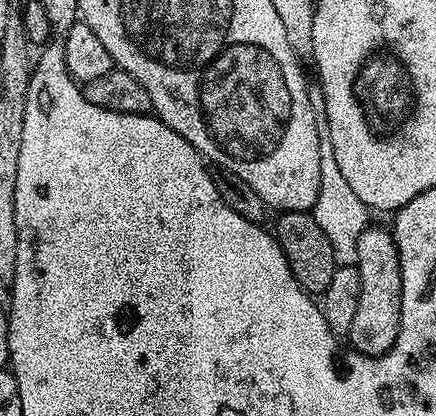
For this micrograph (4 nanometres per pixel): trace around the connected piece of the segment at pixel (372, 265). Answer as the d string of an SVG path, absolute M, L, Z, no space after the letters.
M376 223L358 235L358 259L355 263L361 280L357 310L350 332L351 348L367 357L381 357L394 347L400 326L400 304L402 303L402 267L396 240L387 228L379 229Z

